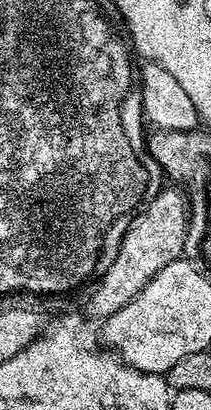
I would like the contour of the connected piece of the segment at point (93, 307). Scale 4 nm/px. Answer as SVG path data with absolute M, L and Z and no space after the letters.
M170 185L167 188L154 200L151 198L125 224L126 232L122 235L122 244L119 245L114 260L107 265L102 280L86 299L87 316L95 315L98 321L105 321L112 313L124 309L124 305L128 305L128 301L132 301L132 297L136 297L136 293L140 293L144 285L148 285L148 281L152 281L152 277L156 277L156 273L164 269L164 265L172 265L172 261L183 258L186 222L190 220L188 204L185 194L177 186Z

